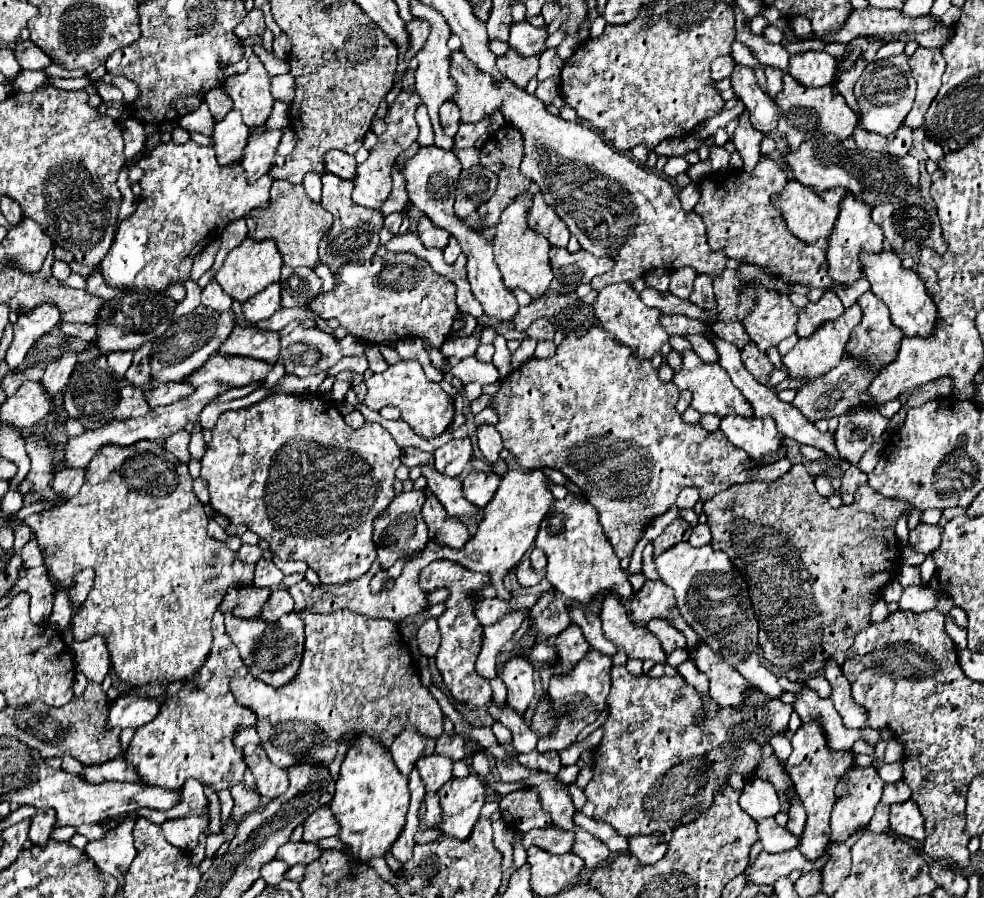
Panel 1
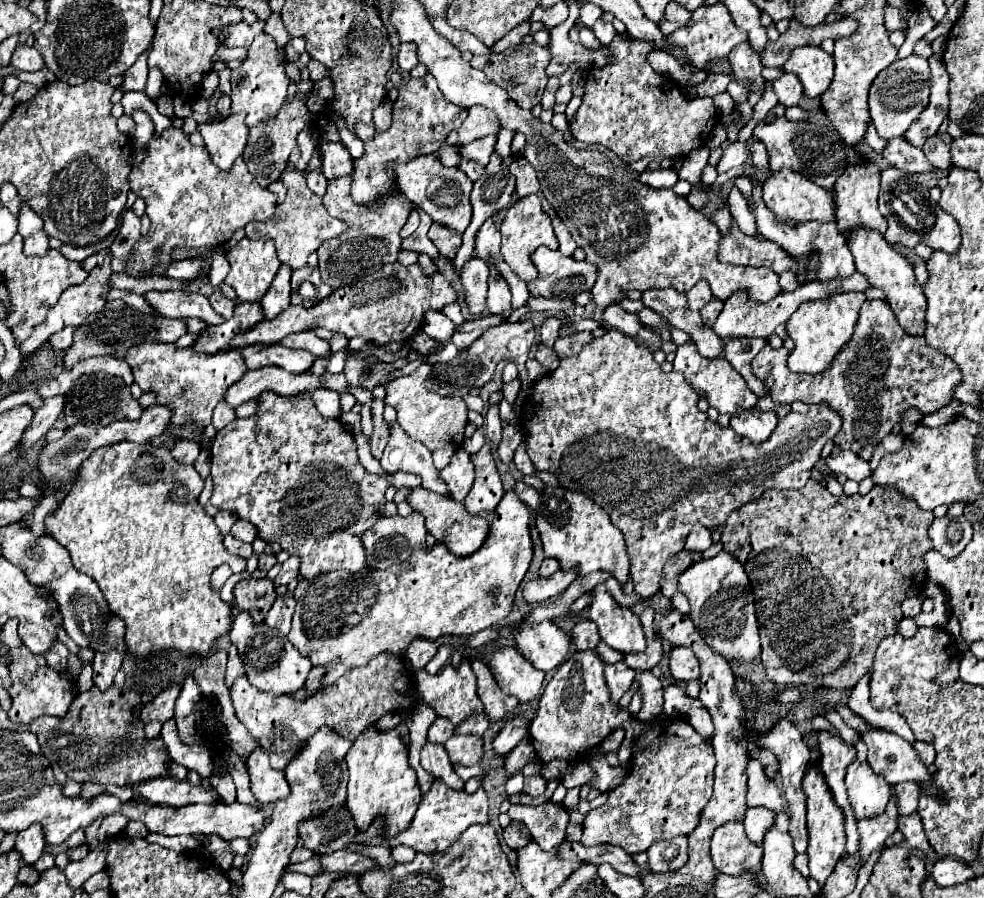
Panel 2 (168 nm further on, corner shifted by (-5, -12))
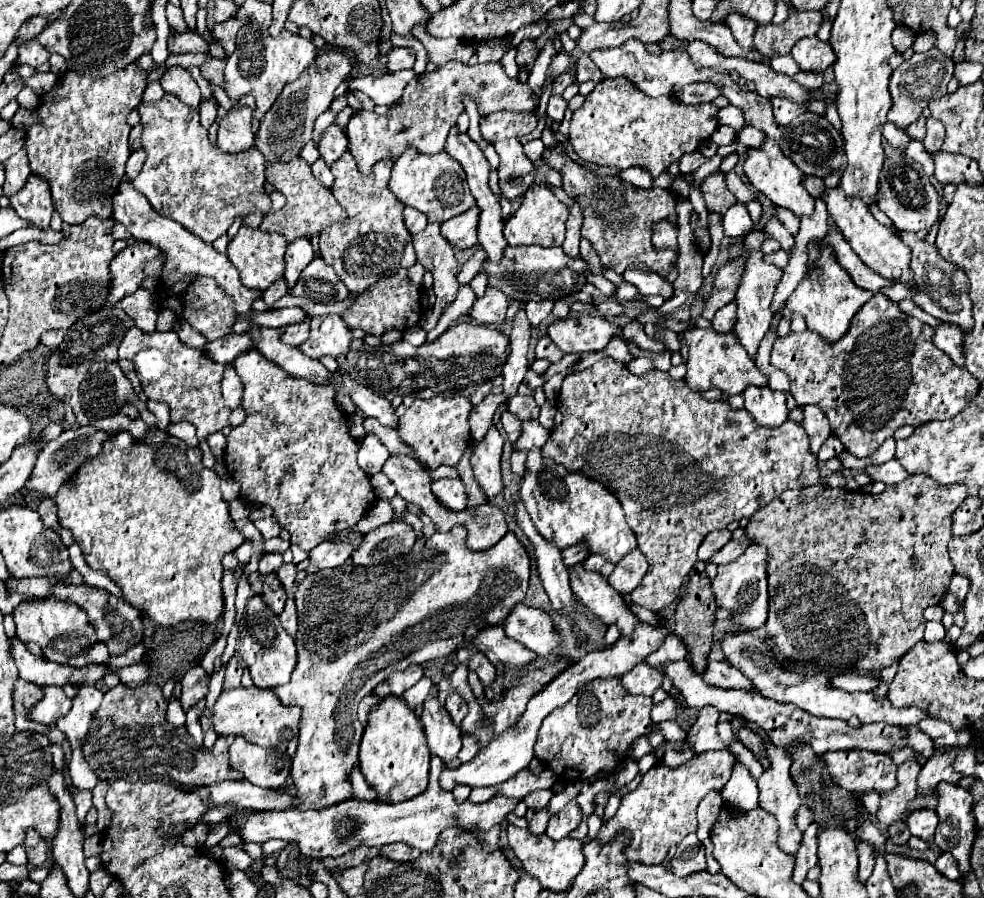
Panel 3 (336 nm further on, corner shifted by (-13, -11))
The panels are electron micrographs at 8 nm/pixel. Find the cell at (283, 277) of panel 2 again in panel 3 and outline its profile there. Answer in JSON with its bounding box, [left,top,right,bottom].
[284,237,314,289]

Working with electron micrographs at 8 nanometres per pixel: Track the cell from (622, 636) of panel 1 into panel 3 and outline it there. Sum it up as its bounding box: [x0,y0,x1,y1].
[570,565,640,637]

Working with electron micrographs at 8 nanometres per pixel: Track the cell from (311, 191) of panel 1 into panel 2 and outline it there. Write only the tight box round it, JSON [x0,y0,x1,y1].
[306,170,328,196]

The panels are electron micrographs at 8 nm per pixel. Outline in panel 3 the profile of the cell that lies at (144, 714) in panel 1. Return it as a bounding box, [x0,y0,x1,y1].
[178,667,208,711]

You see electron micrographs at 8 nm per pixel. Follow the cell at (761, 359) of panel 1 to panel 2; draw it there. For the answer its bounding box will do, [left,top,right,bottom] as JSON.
[752,300,962,460]

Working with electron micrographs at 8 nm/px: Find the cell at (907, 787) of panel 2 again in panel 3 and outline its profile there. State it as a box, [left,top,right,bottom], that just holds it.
[918,753,960,795]

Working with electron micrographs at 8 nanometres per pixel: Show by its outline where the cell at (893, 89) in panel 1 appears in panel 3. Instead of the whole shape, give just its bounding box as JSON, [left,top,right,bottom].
[888,47,954,129]

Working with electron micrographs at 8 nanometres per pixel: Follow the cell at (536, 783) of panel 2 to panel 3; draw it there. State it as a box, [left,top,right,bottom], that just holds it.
[524,789,552,809]

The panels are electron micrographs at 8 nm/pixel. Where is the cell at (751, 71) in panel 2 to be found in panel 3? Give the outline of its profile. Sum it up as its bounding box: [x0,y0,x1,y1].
[726,13,756,49]

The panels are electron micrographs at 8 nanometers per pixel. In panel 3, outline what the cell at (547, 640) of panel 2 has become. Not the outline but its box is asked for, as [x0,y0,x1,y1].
[504,603,562,657]

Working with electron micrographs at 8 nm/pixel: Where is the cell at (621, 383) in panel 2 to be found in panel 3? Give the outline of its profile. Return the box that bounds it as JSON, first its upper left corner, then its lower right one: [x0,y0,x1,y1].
[542,357,820,613]

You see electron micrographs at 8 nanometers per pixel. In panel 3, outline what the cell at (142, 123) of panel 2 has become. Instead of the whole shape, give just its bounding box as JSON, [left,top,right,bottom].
[142,81,164,103]

